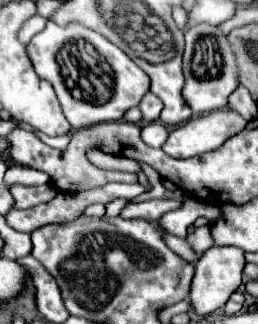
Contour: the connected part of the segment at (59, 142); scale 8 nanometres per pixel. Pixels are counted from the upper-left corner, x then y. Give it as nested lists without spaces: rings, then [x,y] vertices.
[[[19,121],[18,125],[19,125],[19,127],[21,127],[23,129],[26,129],[26,130],[29,130],[29,131],[35,133],[38,136],[38,138],[46,145],[48,145],[52,148],[55,148],[55,149],[59,149],[59,150],[65,149],[68,146],[68,144],[70,143],[71,138],[72,138],[71,132],[69,132],[66,135],[62,135],[62,136],[50,137],[50,136],[47,136],[47,135],[43,134],[42,132],[34,129],[32,126],[28,125],[27,123]]]

